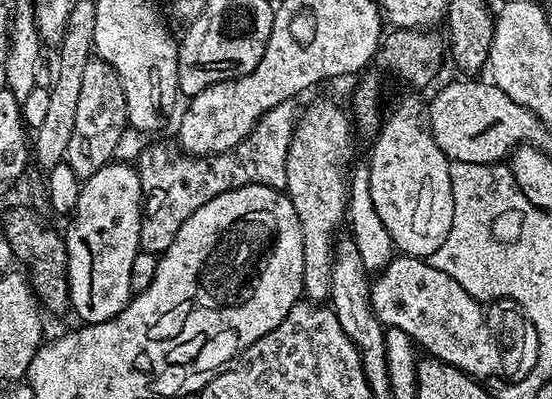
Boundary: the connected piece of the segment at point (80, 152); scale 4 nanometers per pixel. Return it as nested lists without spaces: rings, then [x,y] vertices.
[[[91,60],[86,64],[86,72],[83,73],[73,135],[63,161],[74,168],[76,177],[81,180],[94,176],[94,172],[98,172],[117,157],[116,149],[120,146],[120,137],[128,129],[126,96],[118,72],[114,72],[110,64]]]

